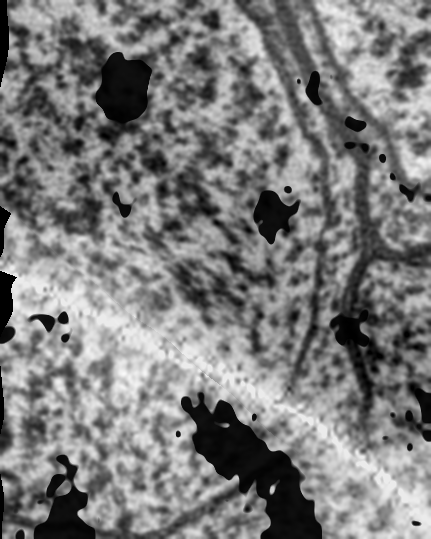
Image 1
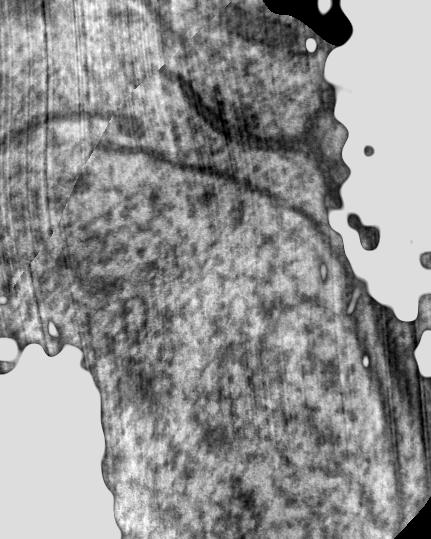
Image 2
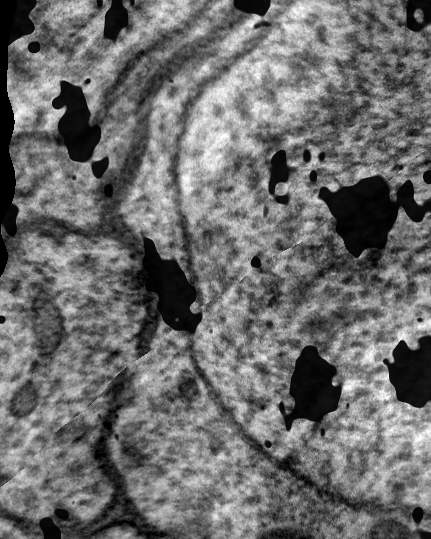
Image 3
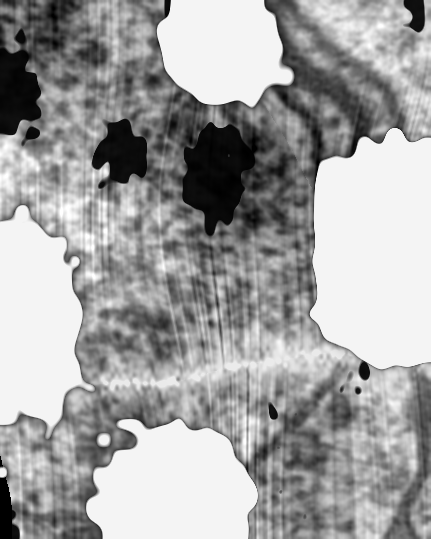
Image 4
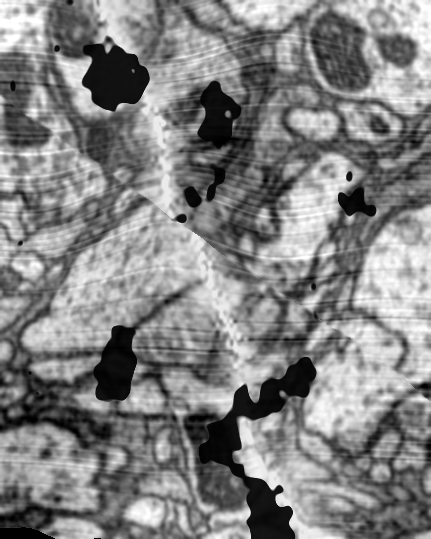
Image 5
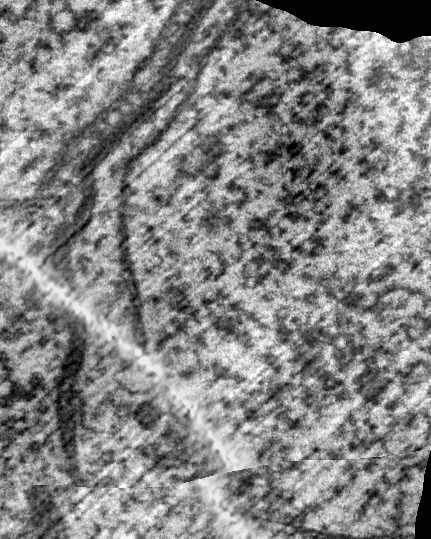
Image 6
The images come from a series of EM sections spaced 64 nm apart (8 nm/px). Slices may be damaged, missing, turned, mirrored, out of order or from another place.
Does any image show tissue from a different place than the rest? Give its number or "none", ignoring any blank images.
5

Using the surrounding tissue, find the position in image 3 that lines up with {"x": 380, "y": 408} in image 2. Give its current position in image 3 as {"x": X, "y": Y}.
{"x": 297, "y": 5}

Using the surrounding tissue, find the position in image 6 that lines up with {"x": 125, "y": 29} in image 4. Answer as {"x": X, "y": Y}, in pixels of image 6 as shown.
{"x": 350, "y": 55}

